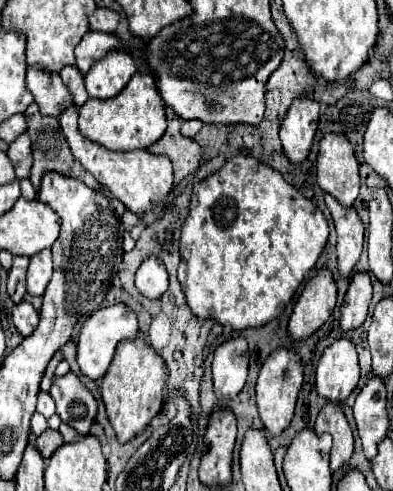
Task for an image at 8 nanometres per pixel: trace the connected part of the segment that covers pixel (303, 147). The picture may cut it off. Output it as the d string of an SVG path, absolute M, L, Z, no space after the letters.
M302 96L292 100L286 118L280 126L280 140L284 146L284 154L294 162L300 164L302 160L306 160L314 134L316 134L316 126L318 126L318 108L320 104Z

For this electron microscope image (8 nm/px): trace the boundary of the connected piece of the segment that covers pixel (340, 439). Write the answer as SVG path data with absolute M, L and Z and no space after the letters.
M324 404L318 412L314 430L318 434L328 432L334 438L332 444L332 452L330 452L330 468L338 470L344 464L348 464L352 450L354 450L354 438L352 438L352 430L350 424L344 416L342 404Z

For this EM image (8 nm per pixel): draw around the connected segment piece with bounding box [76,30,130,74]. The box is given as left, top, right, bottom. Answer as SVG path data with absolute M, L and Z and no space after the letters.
M96 30L86 32L82 42L76 46L76 68L82 74L86 74L92 68L92 64L102 60L110 50L130 52L130 46L122 44L122 40L116 34L96 32Z

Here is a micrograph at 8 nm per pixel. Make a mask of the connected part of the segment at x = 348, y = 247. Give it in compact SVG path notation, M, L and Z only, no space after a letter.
M324 194L324 202L334 218L336 232L338 232L338 266L342 276L350 276L360 252L362 252L362 242L364 242L364 226L360 222L360 216L352 206L344 208L338 204L338 200L330 194Z

